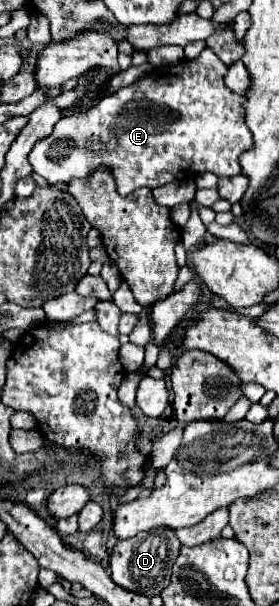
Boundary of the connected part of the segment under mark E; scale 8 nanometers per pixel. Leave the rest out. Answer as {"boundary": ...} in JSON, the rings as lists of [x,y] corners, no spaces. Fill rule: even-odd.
{"boundary":[[[204,49],[196,59],[158,67],[132,85],[106,95],[84,115],[60,119],[54,125],[52,135],[40,139],[30,151],[30,165],[52,185],[66,183],[72,177],[86,177],[98,165],[108,165],[112,167],[118,181],[118,193],[124,197],[140,187],[154,189],[164,183],[176,181],[178,177],[188,179],[204,171],[210,171],[218,177],[240,175],[242,167],[238,159],[252,147],[254,139],[244,119],[246,97],[232,93],[224,85],[226,73],[228,67],[210,49]]]}

